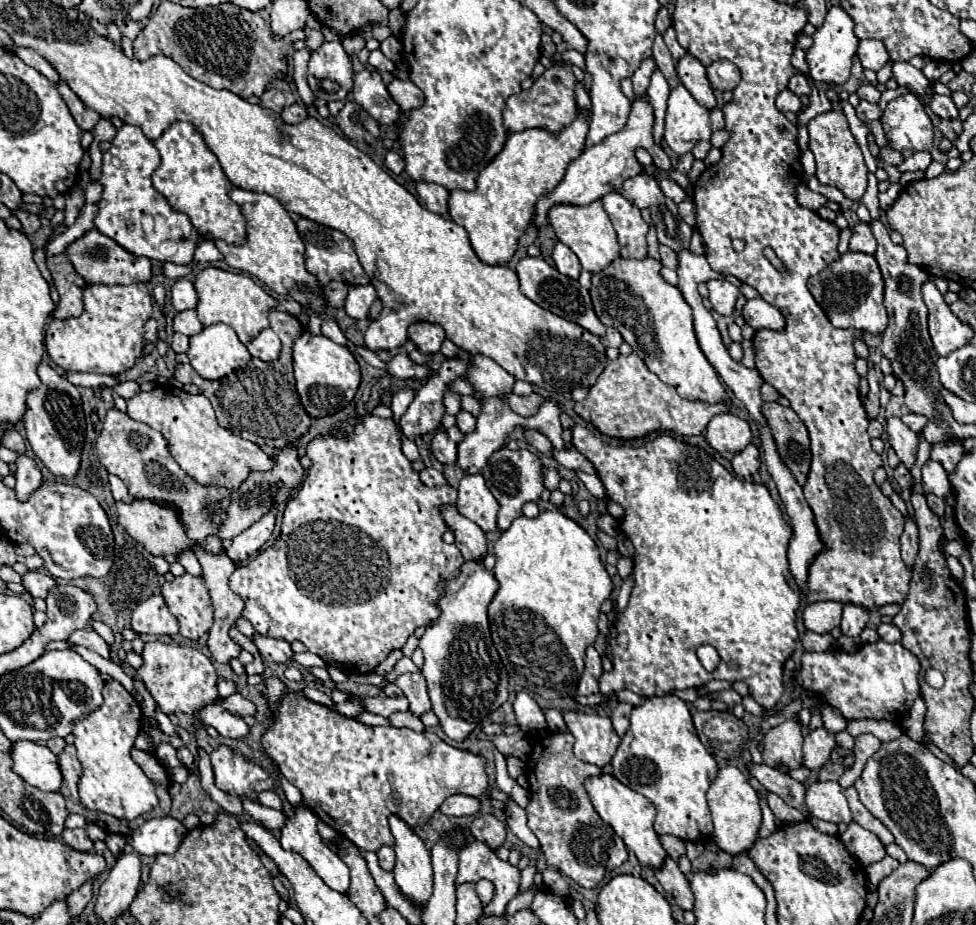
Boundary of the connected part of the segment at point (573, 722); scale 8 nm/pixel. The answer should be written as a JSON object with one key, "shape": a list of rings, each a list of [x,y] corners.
{"shape":[[[565,712],[563,718],[575,736],[575,756],[579,760],[595,764],[599,768],[611,762],[621,738],[613,730],[613,724],[607,716]]]}

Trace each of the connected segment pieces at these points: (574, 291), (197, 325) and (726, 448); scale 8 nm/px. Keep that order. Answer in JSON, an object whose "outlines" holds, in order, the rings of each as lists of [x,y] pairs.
{"outlines":[[[[531,256],[521,258],[517,268],[515,268],[515,272],[519,276],[521,292],[529,300],[539,304],[541,308],[547,308],[549,312],[555,312],[557,316],[563,316],[565,320],[571,320],[571,322],[587,328],[589,332],[595,332],[601,338],[605,336],[605,326],[599,322],[599,318],[593,312],[593,304],[591,304],[589,292],[577,280],[571,280],[569,276],[563,276],[557,268],[549,266],[543,258],[531,258]]],[[[183,310],[183,312],[179,312],[175,316],[173,330],[175,332],[181,332],[185,336],[195,336],[195,334],[199,334],[203,330],[203,324],[199,322],[195,310]]],[[[717,414],[705,430],[705,440],[723,458],[731,460],[751,442],[749,424],[733,414]]]]}

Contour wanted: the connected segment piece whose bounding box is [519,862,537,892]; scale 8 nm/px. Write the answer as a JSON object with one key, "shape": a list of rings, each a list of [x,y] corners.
{"shape":[[[531,862],[523,872],[521,872],[521,884],[519,884],[519,892],[523,892],[523,890],[529,890],[531,886],[533,886],[533,876],[535,876],[535,872],[537,872],[537,868],[535,868],[535,862]]]}

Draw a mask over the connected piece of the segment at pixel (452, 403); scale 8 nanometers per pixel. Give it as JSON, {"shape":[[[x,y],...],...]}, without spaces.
{"shape":[[[445,392],[443,394],[443,406],[445,406],[445,410],[449,412],[449,414],[457,414],[459,412],[459,408],[461,408],[461,404],[459,404],[459,394],[453,394],[453,392]]]}

